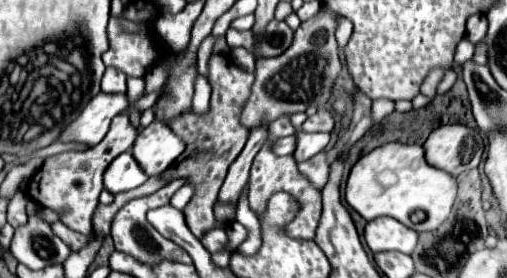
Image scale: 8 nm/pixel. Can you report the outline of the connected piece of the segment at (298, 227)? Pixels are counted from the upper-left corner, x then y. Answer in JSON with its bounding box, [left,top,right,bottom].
[250,117,322,239]

